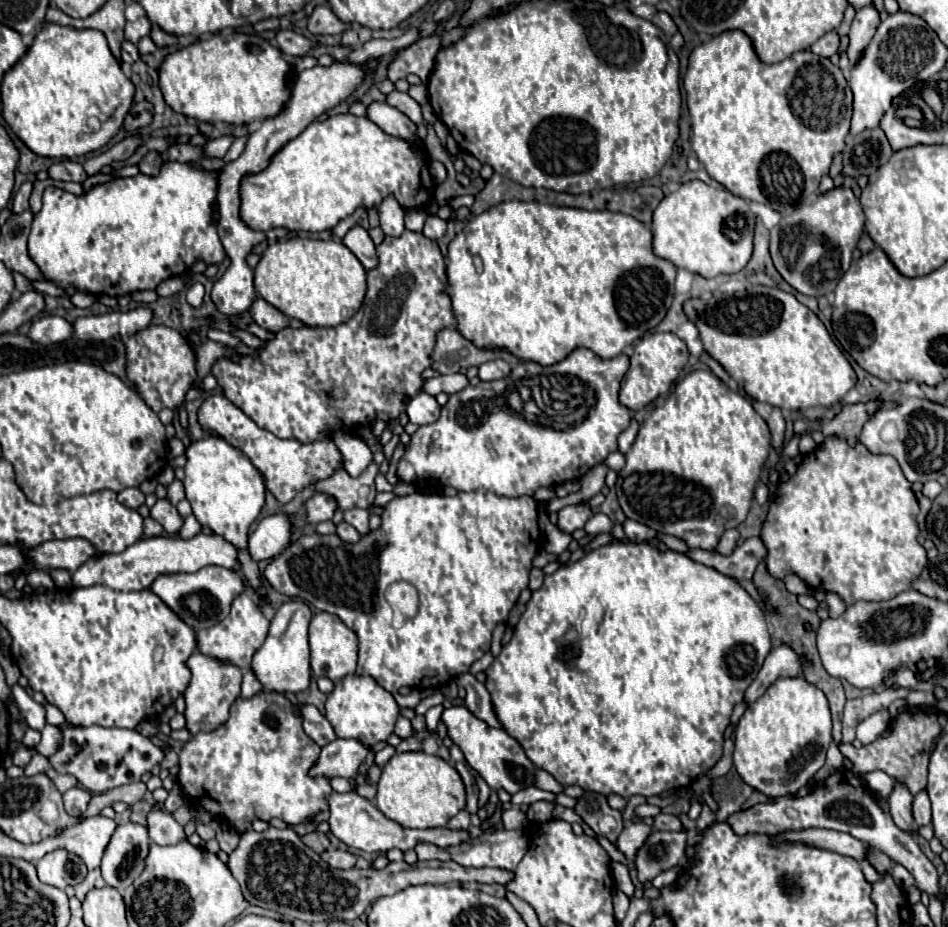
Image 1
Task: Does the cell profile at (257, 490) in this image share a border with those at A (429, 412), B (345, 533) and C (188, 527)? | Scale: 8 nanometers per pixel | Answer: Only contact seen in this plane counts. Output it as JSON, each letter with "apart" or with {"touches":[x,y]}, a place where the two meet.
{"A":"apart","B":"apart","C":{"touches":[196,519]}}

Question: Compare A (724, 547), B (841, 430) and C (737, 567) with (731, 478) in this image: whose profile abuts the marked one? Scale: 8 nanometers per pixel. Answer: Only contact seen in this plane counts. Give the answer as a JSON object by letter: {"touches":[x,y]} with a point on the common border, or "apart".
{"A":{"touches":[721,536]},"B":"apart","C":{"touches":[703,549]}}

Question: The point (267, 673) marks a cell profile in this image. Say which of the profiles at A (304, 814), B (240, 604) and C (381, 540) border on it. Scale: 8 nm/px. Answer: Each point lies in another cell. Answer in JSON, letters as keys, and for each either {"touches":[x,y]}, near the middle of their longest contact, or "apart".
{"A":{"touches":[273,691]},"B":{"touches":[260,645]},"C":{"touches":[301,599]}}

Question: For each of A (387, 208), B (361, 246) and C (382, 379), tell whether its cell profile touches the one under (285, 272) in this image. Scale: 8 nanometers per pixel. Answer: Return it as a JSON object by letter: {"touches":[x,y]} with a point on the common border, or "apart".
{"A":"apart","B":{"touches":[354,255]},"C":{"touches":[364,295]}}

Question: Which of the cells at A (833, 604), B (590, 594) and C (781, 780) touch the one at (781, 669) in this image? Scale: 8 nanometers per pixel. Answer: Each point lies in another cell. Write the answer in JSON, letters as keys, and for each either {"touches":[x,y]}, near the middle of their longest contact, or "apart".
{"A":"apart","B":{"touches":[757,673]},"C":{"touches":[772,683]}}

